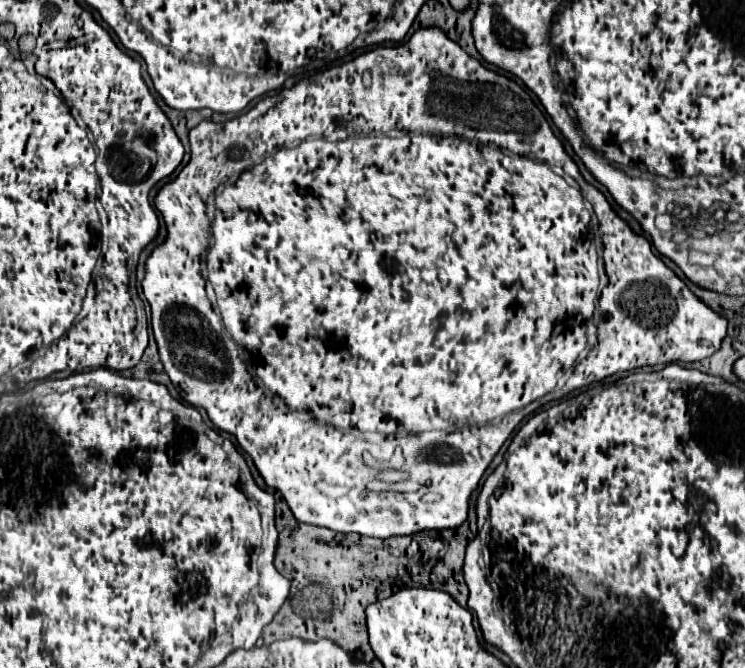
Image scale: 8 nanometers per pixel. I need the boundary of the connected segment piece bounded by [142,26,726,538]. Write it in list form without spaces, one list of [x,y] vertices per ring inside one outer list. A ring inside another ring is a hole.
[[[430,26],[430,28],[420,28],[420,30],[416,30],[416,32],[414,32],[414,34],[412,34],[412,36],[410,36],[410,40],[408,40],[408,42],[404,42],[404,44],[398,44],[398,46],[392,46],[392,48],[384,48],[384,50],[386,50],[386,54],[384,54],[384,58],[382,58],[382,56],[380,56],[380,60],[376,60],[376,56],[374,56],[374,64],[378,64],[378,66],[380,66],[380,64],[382,64],[382,62],[384,62],[384,60],[388,60],[388,64],[384,64],[384,68],[378,68],[378,70],[376,70],[376,68],[370,68],[370,64],[368,64],[368,60],[364,60],[364,54],[360,54],[360,56],[356,56],[356,58],[354,58],[354,60],[350,60],[350,62],[344,62],[344,64],[338,64],[338,66],[332,66],[332,68],[328,68],[328,70],[324,70],[324,71],[319,71],[319,72],[316,72],[316,73],[313,73],[313,74],[310,74],[310,75],[309,75],[309,76],[306,76],[306,77],[305,77],[305,78],[303,78],[303,79],[302,79],[302,80],[300,80],[300,81],[299,81],[299,82],[296,82],[296,84],[294,84],[294,86],[292,86],[292,88],[284,88],[284,90],[280,90],[280,92],[278,92],[278,94],[274,94],[274,96],[268,96],[268,98],[262,98],[262,100],[260,100],[260,102],[258,102],[258,104],[254,104],[254,106],[252,106],[252,108],[250,108],[250,110],[248,110],[248,112],[244,112],[244,114],[240,114],[240,116],[238,116],[238,118],[232,118],[232,120],[228,120],[228,122],[212,122],[212,120],[202,120],[202,122],[200,122],[200,124],[198,124],[198,126],[196,126],[196,128],[192,128],[192,130],[190,130],[190,148],[192,148],[192,158],[190,158],[190,162],[188,162],[188,164],[186,164],[186,166],[184,166],[184,168],[182,168],[182,172],[180,172],[180,174],[178,174],[178,176],[176,176],[176,178],[175,178],[175,179],[174,179],[174,180],[173,180],[173,181],[170,181],[170,182],[168,182],[168,183],[166,183],[166,184],[165,184],[165,185],[164,185],[164,186],[162,186],[162,188],[160,188],[160,190],[158,190],[158,193],[157,193],[157,195],[156,195],[156,196],[155,196],[155,198],[154,198],[154,201],[153,201],[153,203],[154,203],[154,206],[155,206],[155,208],[156,208],[156,209],[157,209],[157,210],[159,210],[159,212],[160,212],[160,213],[161,213],[161,217],[162,217],[162,220],[163,220],[163,223],[164,223],[164,225],[165,225],[165,227],[166,227],[166,229],[167,229],[167,237],[166,237],[166,240],[165,240],[165,241],[164,241],[164,242],[163,242],[163,243],[162,243],[162,244],[158,244],[158,246],[156,246],[156,248],[154,248],[154,250],[152,250],[152,252],[150,252],[150,256],[148,256],[148,258],[146,258],[146,276],[144,276],[144,280],[142,280],[142,290],[144,290],[144,296],[146,296],[146,300],[148,300],[148,302],[150,302],[150,308],[152,308],[152,328],[154,328],[154,338],[156,338],[156,344],[158,344],[158,352],[160,352],[160,360],[162,360],[162,364],[164,364],[164,370],[166,370],[166,374],[168,374],[168,376],[170,376],[170,380],[172,380],[172,384],[174,384],[174,386],[178,386],[178,388],[180,388],[180,390],[182,390],[182,392],[184,392],[184,396],[182,396],[182,398],[184,398],[184,400],[186,400],[186,402],[188,402],[188,404],[192,404],[192,406],[200,406],[200,408],[204,408],[204,410],[206,410],[206,412],[208,412],[208,418],[210,418],[210,420],[212,420],[212,424],[214,424],[214,426],[216,426],[216,428],[220,428],[220,430],[224,430],[224,432],[228,432],[228,434],[232,434],[232,436],[236,436],[236,440],[238,440],[238,444],[240,444],[240,448],[242,448],[242,450],[244,450],[244,452],[248,452],[248,454],[250,454],[250,456],[252,456],[252,460],[254,460],[254,466],[256,466],[256,470],[258,470],[258,472],[260,472],[260,476],[262,476],[262,478],[264,478],[264,482],[266,482],[266,484],[268,484],[268,486],[272,486],[272,488],[276,488],[276,490],[278,490],[278,492],[280,492],[280,494],[282,494],[282,496],[284,496],[284,500],[286,500],[286,504],[288,504],[288,506],[290,506],[290,510],[292,510],[292,514],[294,514],[294,518],[296,518],[296,520],[298,520],[298,522],[304,522],[304,524],[314,524],[314,526],[324,526],[324,528],[330,528],[330,530],[334,530],[334,532],[342,532],[342,534],[362,534],[362,536],[370,536],[370,538],[392,538],[392,536],[408,536],[408,534],[414,534],[414,532],[420,532],[420,530],[440,530],[440,528],[456,528],[456,526],[460,526],[460,524],[464,524],[464,522],[466,522],[466,518],[468,518],[468,502],[470,502],[470,496],[472,496],[472,492],[474,492],[474,490],[476,490],[476,488],[478,488],[478,484],[480,484],[480,480],[482,480],[482,476],[484,476],[484,472],[486,472],[486,470],[488,470],[488,466],[490,466],[490,462],[492,462],[492,460],[494,460],[494,456],[496,456],[496,454],[498,454],[498,450],[500,450],[500,448],[502,448],[502,444],[504,444],[504,442],[506,442],[506,438],[508,438],[508,436],[510,436],[510,434],[512,434],[512,432],[514,432],[514,428],[516,428],[516,424],[518,424],[518,422],[520,422],[520,420],[522,420],[522,418],[524,418],[524,417],[525,417],[525,416],[527,416],[527,415],[530,415],[530,414],[533,414],[533,413],[534,413],[534,412],[536,412],[536,411],[538,411],[538,410],[539,410],[539,409],[540,409],[540,408],[541,408],[541,407],[542,407],[542,406],[544,406],[544,405],[545,405],[545,404],[546,404],[546,403],[547,403],[547,402],[549,402],[549,401],[552,401],[552,400],[553,400],[553,394],[552,394],[552,395],[551,395],[551,394],[550,394],[550,392],[554,392],[554,390],[556,390],[556,386],[558,386],[558,382],[560,382],[560,378],[564,378],[564,374],[566,374],[566,372],[568,372],[568,370],[570,370],[570,368],[572,368],[572,370],[570,370],[570,378],[568,378],[568,382],[566,382],[566,384],[564,384],[564,386],[562,386],[562,388],[560,388],[560,390],[562,390],[562,396],[566,396],[566,394],[570,394],[570,392],[572,392],[572,390],[578,390],[578,388],[584,388],[584,386],[590,386],[590,384],[594,384],[594,382],[600,382],[600,380],[602,380],[602,378],[606,378],[606,376],[612,376],[612,374],[616,374],[616,372],[628,372],[628,370],[636,370],[636,368],[642,368],[642,366],[656,366],[656,364],[670,364],[670,362],[696,362],[696,360],[704,360],[704,358],[710,358],[710,356],[712,356],[712,354],[714,354],[714,352],[716,352],[716,350],[718,350],[718,348],[720,348],[720,342],[722,342],[722,338],[724,338],[724,334],[726,334],[726,318],[724,318],[724,316],[720,316],[720,314],[718,314],[718,312],[716,312],[716,310],[712,310],[712,308],[710,308],[710,306],[708,306],[708,304],[704,304],[704,302],[702,302],[702,300],[700,300],[700,298],[698,298],[698,296],[696,296],[696,294],[694,294],[694,292],[692,292],[692,290],[690,290],[690,288],[688,288],[688,286],[686,286],[686,284],[684,284],[684,280],[680,280],[680,278],[678,278],[678,276],[676,276],[676,272],[674,272],[674,270],[672,270],[672,268],[668,268],[668,266],[666,266],[666,264],[664,264],[664,262],[662,262],[662,260],[660,260],[660,258],[658,258],[658,256],[654,256],[654,252],[652,252],[652,246],[650,246],[650,242],[648,242],[648,240],[646,240],[646,238],[644,238],[644,236],[640,236],[640,234],[636,234],[636,232],[634,232],[634,230],[632,230],[632,228],[630,228],[630,224],[628,224],[628,222],[626,222],[626,220],[622,220],[622,218],[620,218],[620,216],[618,216],[618,214],[616,214],[616,212],[614,212],[614,208],[612,208],[612,206],[610,206],[610,202],[608,202],[608,200],[606,200],[606,196],[604,196],[604,194],[602,194],[602,192],[600,192],[600,190],[598,190],[598,188],[596,188],[596,186],[592,186],[592,184],[588,184],[588,182],[586,182],[586,180],[584,180],[584,178],[582,178],[582,176],[580,176],[580,170],[578,170],[578,166],[576,166],[576,162],[574,162],[574,160],[572,160],[572,158],[570,158],[570,156],[568,156],[568,154],[566,154],[566,150],[564,150],[564,146],[562,146],[562,142],[560,142],[560,140],[558,140],[558,138],[556,138],[556,136],[554,136],[554,132],[552,132],[552,130],[550,130],[550,124],[548,124],[548,120],[546,120],[546,118],[544,118],[544,114],[542,114],[542,112],[540,112],[540,108],[538,108],[538,106],[536,106],[536,104],[534,104],[534,100],[532,100],[532,98],[530,98],[530,94],[528,94],[528,92],[526,92],[526,90],[524,90],[524,88],[522,88],[522,86],[518,86],[518,84],[516,84],[516,82],[514,82],[514,80],[510,80],[510,78],[508,78],[508,76],[504,76],[504,74],[498,74],[498,72],[494,72],[494,70],[490,70],[490,68],[486,68],[486,66],[482,66],[482,64],[480,64],[480,62],[478,62],[478,60],[476,60],[476,58],[472,58],[472,56],[470,56],[470,54],[468,54],[468,52],[466,52],[466,50],[464,50],[464,48],[460,48],[460,46],[458,46],[458,44],[456,44],[456,42],[454,42],[454,40],[450,40],[450,38],[448,38],[448,36],[446,36],[446,34],[444,34],[444,30],[440,30],[440,28],[436,28],[436,26]],[[366,70],[368,70],[368,72],[370,72],[370,84],[368,84],[368,86],[366,86],[366,84],[364,84],[364,82],[362,82],[362,78],[364,78],[364,72],[366,72]],[[382,70],[388,70],[388,72],[394,72],[394,74],[398,74],[398,76],[396,76],[396,80],[398,80],[398,84],[396,84],[396,86],[394,86],[394,84],[392,84],[392,86],[372,86],[372,80],[376,80],[376,76],[382,76]],[[336,78],[340,78],[340,82],[342,82],[342,84],[344,84],[344,92],[348,92],[348,84],[352,84],[352,86],[354,86],[354,90],[356,90],[356,92],[352,92],[352,94],[356,94],[356,104],[360,104],[360,108],[358,108],[358,106],[356,106],[356,134],[368,134],[368,132],[384,132],[384,134],[388,134],[388,132],[390,132],[390,130],[392,130],[392,128],[394,128],[394,126],[398,126],[398,128],[400,128],[400,130],[404,130],[404,132],[406,132],[406,134],[402,134],[402,136],[400,136],[400,138],[392,138],[392,136],[356,136],[356,134],[354,134],[354,132],[352,132],[352,134],[350,134],[350,136],[348,136],[348,138],[346,138],[346,140],[336,140],[336,142],[330,142],[330,140],[332,140],[332,120],[316,120],[316,116],[324,116],[324,112],[328,112],[328,108],[332,108],[332,104],[336,104],[336,100],[340,100],[340,82],[336,82]],[[426,100],[430,100],[430,102],[432,102],[432,106],[436,106],[436,108],[432,108],[432,110],[430,110],[430,112],[428,112],[428,110],[426,110],[426,108],[428,108],[428,104],[426,104]],[[292,116],[312,116],[312,128],[316,128],[316,132],[320,132],[320,136],[328,136],[328,138],[330,138],[330,140],[326,140],[326,138],[316,138],[316,140],[302,140],[302,142],[300,142],[300,144],[298,144],[298,146],[294,146],[294,148],[286,148],[286,146],[280,146],[280,144],[284,144],[284,140],[288,140],[288,136],[290,136],[290,134],[288,134],[288,132],[292,132]],[[424,116],[428,116],[428,120],[438,120],[438,124],[440,124],[440,126],[438,126],[438,128],[440,128],[440,132],[434,132],[434,134],[420,134],[420,132],[416,132],[416,126],[418,126],[418,120],[420,120],[420,118],[424,118]],[[264,148],[278,148],[278,150],[274,150],[274,152],[270,152],[270,154],[266,154],[266,156],[264,156],[264,158],[262,158],[262,162],[258,162],[258,164],[256,164],[256,160],[260,160],[260,152],[264,152]],[[235,164],[240,164],[240,166],[246,166],[246,168],[248,168],[248,170],[244,170],[244,172],[242,172],[242,171],[237,171],[237,170],[236,170],[236,167],[235,167]],[[552,166],[556,166],[556,168],[562,168],[562,170],[564,170],[564,172],[566,172],[566,174],[570,174],[570,176],[572,176],[572,178],[574,178],[574,180],[576,180],[576,182],[578,182],[578,186],[580,186],[580,188],[574,188],[574,186],[570,186],[570,184],[568,184],[568,182],[566,182],[566,180],[564,180],[564,178],[562,178],[562,176],[560,176],[560,174],[556,174],[556,172],[554,172],[554,170],[552,170]],[[232,177],[238,177],[238,180],[236,180],[236,182],[232,182],[232,186],[228,186],[228,184],[226,184],[226,186],[224,186],[224,188],[218,188],[218,186],[220,186],[220,184],[224,184],[224,183],[225,183],[225,182],[228,182],[228,180],[229,180],[229,179],[230,179],[230,178],[232,178]],[[212,192],[216,192],[216,194],[214,194],[214,206],[216,206],[216,212],[214,212],[214,220],[212,220],[212,224],[210,224],[210,218],[208,218],[208,220],[204,220],[204,216],[206,216],[206,198],[208,198],[208,196],[212,196]],[[584,198],[586,198],[586,200],[588,200],[588,202],[590,202],[590,204],[592,204],[592,206],[594,206],[594,212],[596,212],[596,216],[598,216],[598,220],[600,220],[600,234],[602,234],[602,240],[604,240],[604,252],[602,252],[602,258],[604,258],[604,264],[606,264],[606,272],[608,272],[608,276],[610,276],[610,284],[608,284],[608,286],[606,286],[606,288],[604,288],[604,290],[602,290],[602,296],[600,296],[600,294],[598,294],[598,286],[600,286],[600,276],[598,276],[598,248],[596,248],[596,244],[594,244],[594,234],[592,234],[592,232],[590,232],[590,230],[588,230],[588,228],[590,228],[590,212],[588,212],[588,210],[586,210],[586,206],[584,206]],[[202,254],[204,254],[204,264],[206,264],[206,270],[208,270],[208,274],[206,274],[206,280],[208,280],[208,282],[210,282],[210,284],[212,284],[212,288],[214,288],[214,292],[216,292],[216,304],[218,304],[218,308],[220,308],[220,316],[222,316],[222,321],[221,321],[221,319],[220,319],[220,318],[218,318],[218,316],[217,316],[217,314],[216,314],[216,312],[214,312],[214,310],[212,310],[212,306],[210,306],[210,302],[208,302],[208,298],[206,298],[206,292],[204,292],[204,282],[206,282],[206,280],[204,280],[204,278],[202,278],[202,266],[204,266],[204,264],[202,264]],[[588,320],[594,320],[594,324],[596,324],[596,326],[598,326],[598,342],[596,342],[596,346],[594,346],[594,348],[590,348],[590,354],[588,354],[588,356],[586,356],[586,358],[584,358],[584,360],[582,360],[582,362],[580,362],[580,364],[578,364],[578,366],[576,366],[576,368],[574,368],[574,364],[576,364],[576,360],[578,360],[578,356],[580,356],[580,354],[582,354],[582,352],[584,352],[584,348],[586,348],[586,346],[588,346],[588,334],[586,334],[586,322],[588,322]],[[225,328],[226,328],[226,332],[228,332],[228,334],[230,334],[230,336],[232,336],[232,338],[228,338],[228,336],[224,336],[224,334],[222,334],[222,333],[223,333],[223,332],[224,332],[224,331],[225,331]],[[236,344],[238,344],[238,346],[240,346],[240,348],[242,348],[242,350],[244,350],[244,354],[242,354],[242,356],[244,356],[244,366],[246,366],[246,370],[240,370],[240,372],[238,372],[238,370],[234,370],[234,366],[228,366],[228,356],[240,356],[240,348],[238,348],[238,346],[236,346]],[[360,444],[364,444],[364,450],[366,450],[366,451],[365,451],[365,452],[362,452],[362,453],[363,453],[363,459],[364,459],[364,461],[365,461],[365,464],[366,464],[366,465],[367,465],[367,466],[369,466],[369,467],[370,467],[370,468],[366,468],[366,466],[364,466],[364,464],[362,464],[362,454],[358,454],[358,448],[360,448]],[[401,467],[402,467],[402,472],[408,472],[408,480],[404,480],[404,478],[402,478],[402,474],[399,474],[399,473],[400,473],[400,472],[401,472],[401,470],[400,470],[400,469],[401,469]]]

